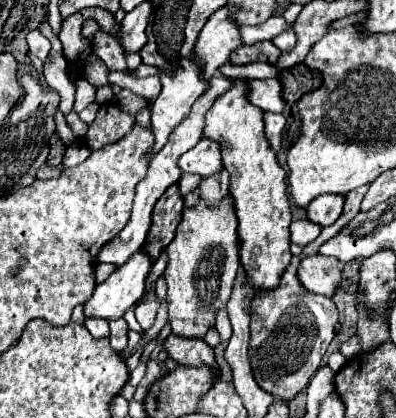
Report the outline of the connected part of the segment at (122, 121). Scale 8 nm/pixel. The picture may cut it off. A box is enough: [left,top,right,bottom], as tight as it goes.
[86,104,136,150]

